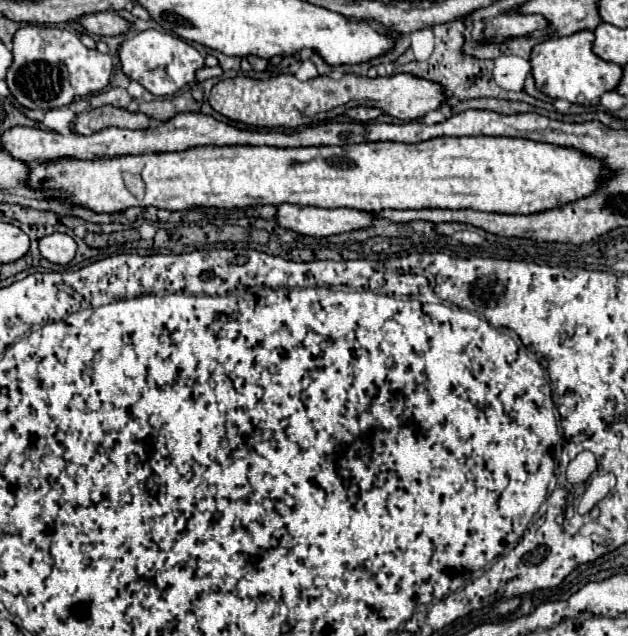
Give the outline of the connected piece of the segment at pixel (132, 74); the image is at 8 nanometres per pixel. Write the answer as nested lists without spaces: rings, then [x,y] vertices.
[[[156,29],[142,31],[126,39],[118,51],[118,57],[120,57],[124,73],[158,97],[174,95],[184,85],[192,83],[196,79],[194,73],[200,67],[204,67],[204,57],[192,45],[188,45],[180,37],[174,37],[170,33],[162,33]]]

